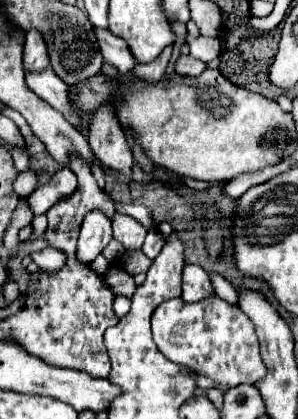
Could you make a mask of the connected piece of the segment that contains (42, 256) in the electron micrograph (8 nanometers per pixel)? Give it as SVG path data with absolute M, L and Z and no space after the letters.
M44 248L44 250L34 250L30 252L30 258L40 266L42 272L58 272L64 264L64 254L56 248Z

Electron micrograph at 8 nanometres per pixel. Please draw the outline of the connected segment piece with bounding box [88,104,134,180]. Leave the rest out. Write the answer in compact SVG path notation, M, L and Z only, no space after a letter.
M102 106L90 124L88 142L96 154L96 158L112 168L124 174L128 180L132 180L132 148L126 142L126 136L116 120L116 114L112 114L112 106Z

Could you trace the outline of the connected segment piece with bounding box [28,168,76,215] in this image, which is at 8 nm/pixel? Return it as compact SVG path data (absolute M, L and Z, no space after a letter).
M70 168L58 170L48 184L42 184L30 194L28 202L35 215L45 214L56 202L70 198L76 192L76 174Z

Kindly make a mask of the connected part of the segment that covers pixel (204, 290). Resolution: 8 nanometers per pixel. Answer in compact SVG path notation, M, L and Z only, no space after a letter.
M194 264L184 266L184 274L182 274L182 300L186 302L196 302L202 298L208 298L214 294L212 290L212 282L210 276Z

